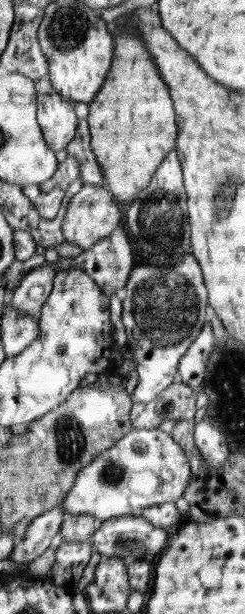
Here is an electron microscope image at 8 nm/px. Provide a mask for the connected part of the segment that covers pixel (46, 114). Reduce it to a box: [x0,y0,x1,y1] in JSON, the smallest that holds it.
[37,92,79,152]

